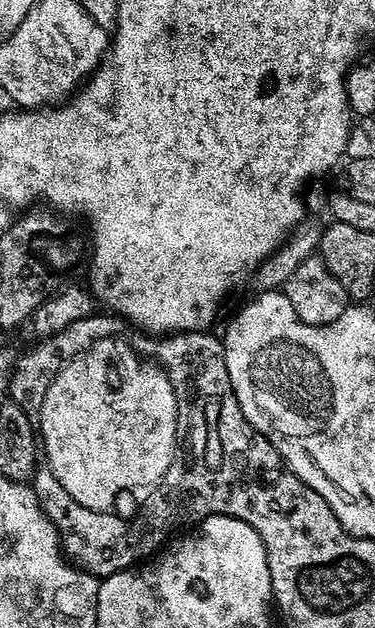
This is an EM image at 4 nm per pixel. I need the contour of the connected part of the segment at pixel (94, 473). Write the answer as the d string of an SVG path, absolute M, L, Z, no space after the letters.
M119 337L97 340L82 353L68 358L59 368L52 384L49 385L48 392L45 393L45 399L41 402L37 414L37 435L41 440L42 454L44 456L47 454L46 470L55 475L57 481L61 481L61 485L67 490L69 497L73 497L73 501L85 505L85 509L93 509L94 511L111 511L114 508L115 498L122 491L131 491L134 487L150 489L155 484L160 483L177 454L175 434L179 424L179 414L177 413L177 401L175 400L175 384L162 366L156 365L154 362L152 362L153 364L146 363L145 360L139 359L138 353L129 344L122 343L121 340L123 339Z

